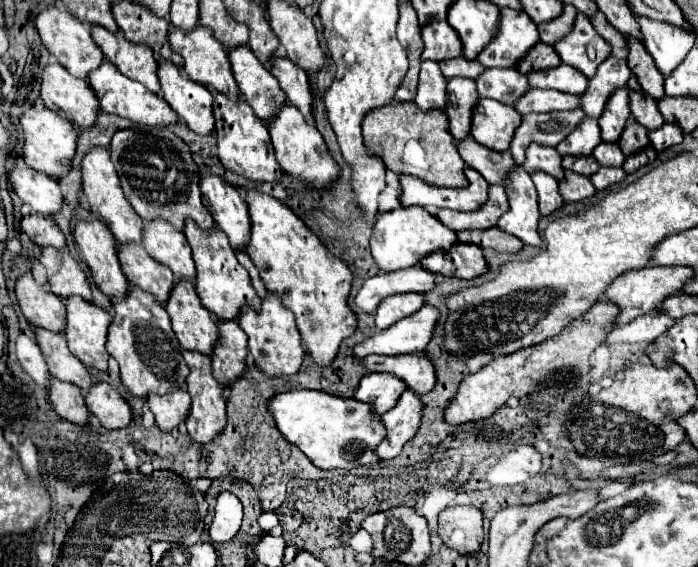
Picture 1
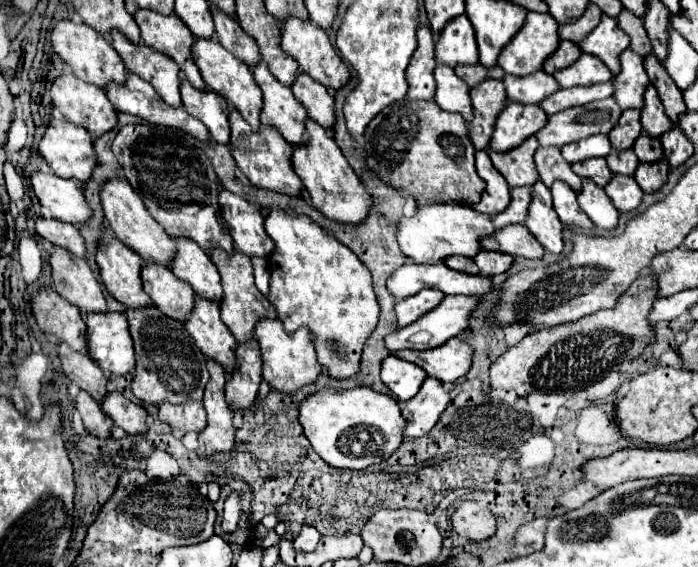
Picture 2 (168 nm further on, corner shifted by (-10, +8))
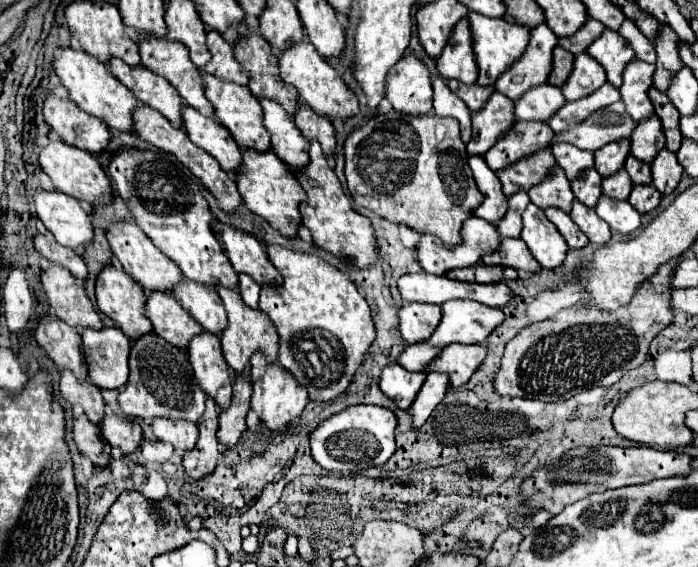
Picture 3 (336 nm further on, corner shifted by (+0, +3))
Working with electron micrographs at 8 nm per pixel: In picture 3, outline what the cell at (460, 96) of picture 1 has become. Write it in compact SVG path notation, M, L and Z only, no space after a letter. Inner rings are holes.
M494 92L480 112L472 114L472 140L468 154L486 154L516 122L514 104L510 98Z

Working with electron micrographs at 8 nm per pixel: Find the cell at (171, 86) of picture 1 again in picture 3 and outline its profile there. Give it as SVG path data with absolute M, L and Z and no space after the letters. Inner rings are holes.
M190 106L182 108L184 114L184 130L188 138L210 156L214 156L224 172L236 174L242 164L240 146L230 136L228 128L218 124L214 118L206 118Z

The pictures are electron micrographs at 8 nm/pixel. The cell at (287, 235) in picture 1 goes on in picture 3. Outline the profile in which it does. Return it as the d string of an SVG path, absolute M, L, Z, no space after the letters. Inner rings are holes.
M276 246L268 248L268 256L282 274L282 286L260 290L260 310L270 316L278 330L278 362L308 390L310 400L334 400L346 392L376 338L370 306L344 272L316 256Z

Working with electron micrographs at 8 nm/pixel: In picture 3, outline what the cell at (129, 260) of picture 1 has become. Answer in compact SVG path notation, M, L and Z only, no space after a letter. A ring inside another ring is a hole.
M152 292L148 296L146 312L154 324L154 332L176 348L186 350L190 340L202 332L202 326L198 326L198 322L184 312L178 300L162 292Z

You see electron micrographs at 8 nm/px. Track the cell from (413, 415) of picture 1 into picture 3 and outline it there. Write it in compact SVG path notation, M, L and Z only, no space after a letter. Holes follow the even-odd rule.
M428 372L428 378L426 378L424 386L420 388L420 392L418 392L418 396L416 396L416 400L410 408L410 414L414 418L414 428L420 428L428 420L432 410L444 398L448 386L450 386L450 380L448 380L446 374Z

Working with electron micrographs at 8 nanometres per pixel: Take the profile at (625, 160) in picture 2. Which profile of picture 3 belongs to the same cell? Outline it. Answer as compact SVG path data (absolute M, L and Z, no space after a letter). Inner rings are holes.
M622 168L622 172L616 172L614 176L604 178L602 182L602 194L614 200L628 200L632 192L632 184L630 184L630 176L626 176L626 170Z

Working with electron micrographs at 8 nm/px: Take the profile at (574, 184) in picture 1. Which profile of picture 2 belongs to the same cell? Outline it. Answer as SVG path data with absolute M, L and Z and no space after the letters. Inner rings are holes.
M582 179L582 189L578 191L578 203L594 225L602 229L614 229L618 225L618 211L612 199L608 199L606 191L600 185L592 183L592 179Z

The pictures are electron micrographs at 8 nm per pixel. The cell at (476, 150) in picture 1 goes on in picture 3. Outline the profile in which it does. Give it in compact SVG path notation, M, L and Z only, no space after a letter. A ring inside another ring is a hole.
M542 150L542 152L536 152L534 156L528 156L516 164L504 168L502 172L498 172L504 194L512 196L520 190L528 192L532 186L540 184L546 176L550 176L550 170L554 166L556 166L556 160L554 160L552 152Z

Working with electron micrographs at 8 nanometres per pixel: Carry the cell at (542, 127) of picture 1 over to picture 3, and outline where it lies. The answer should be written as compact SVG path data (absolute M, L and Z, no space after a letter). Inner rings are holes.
M616 102L594 112L586 124L578 124L576 128L570 128L570 132L556 134L552 142L570 142L582 150L594 152L610 142L630 138L634 128L636 122L628 116L624 102Z

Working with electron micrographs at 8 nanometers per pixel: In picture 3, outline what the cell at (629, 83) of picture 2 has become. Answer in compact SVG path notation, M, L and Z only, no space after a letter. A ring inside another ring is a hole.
M634 60L624 70L624 84L620 88L622 102L626 104L626 110L630 116L640 122L654 114L654 106L648 98L648 90L652 88L652 76L654 76L654 64Z

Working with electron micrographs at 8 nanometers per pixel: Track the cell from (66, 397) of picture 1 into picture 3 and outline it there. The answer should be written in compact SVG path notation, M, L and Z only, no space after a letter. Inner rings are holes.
M80 416L74 420L74 442L82 454L86 454L96 468L106 468L110 462L110 444L102 440L100 428L96 424L90 424L86 416Z

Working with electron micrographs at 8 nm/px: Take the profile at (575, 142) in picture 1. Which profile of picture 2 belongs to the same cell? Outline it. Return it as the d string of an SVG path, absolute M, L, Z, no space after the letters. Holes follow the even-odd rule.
M590 135L586 139L568 143L562 147L562 155L568 163L576 163L580 159L590 159L590 157L606 157L608 151L612 149L608 135Z

